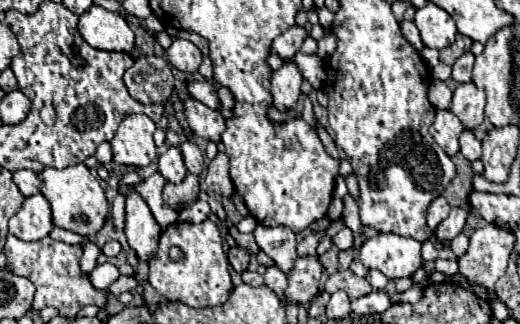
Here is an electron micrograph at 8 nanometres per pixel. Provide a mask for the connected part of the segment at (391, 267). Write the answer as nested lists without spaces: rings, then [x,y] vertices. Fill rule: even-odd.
[[[378,234],[364,240],[358,260],[366,268],[376,268],[392,280],[412,276],[422,266],[420,242],[396,234]]]

